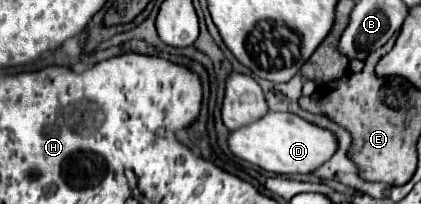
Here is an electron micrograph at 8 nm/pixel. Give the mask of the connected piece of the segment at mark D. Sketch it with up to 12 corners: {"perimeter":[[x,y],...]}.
{"perimeter":[[287,112],[229,132],[237,158],[309,174],[337,150],[329,130]]}

